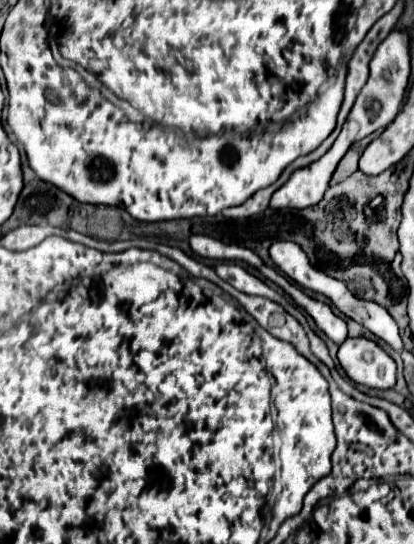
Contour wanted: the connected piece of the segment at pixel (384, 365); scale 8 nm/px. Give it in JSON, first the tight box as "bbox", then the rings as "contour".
{"bbox":[338,337,396,389],"contour":[[[348,337],[338,349],[338,361],[344,373],[358,385],[370,389],[392,389],[396,385],[396,363],[366,337]]]}

